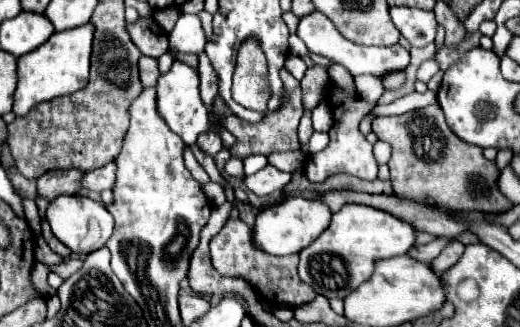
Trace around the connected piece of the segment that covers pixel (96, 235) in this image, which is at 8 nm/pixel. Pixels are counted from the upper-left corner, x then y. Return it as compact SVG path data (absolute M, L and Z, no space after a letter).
M62 194L62 196L54 198L54 202L50 202L46 208L46 220L52 228L52 234L76 254L90 254L90 252L102 248L114 230L114 218L106 210L106 206L102 202L94 202L92 198L86 198L86 196Z

